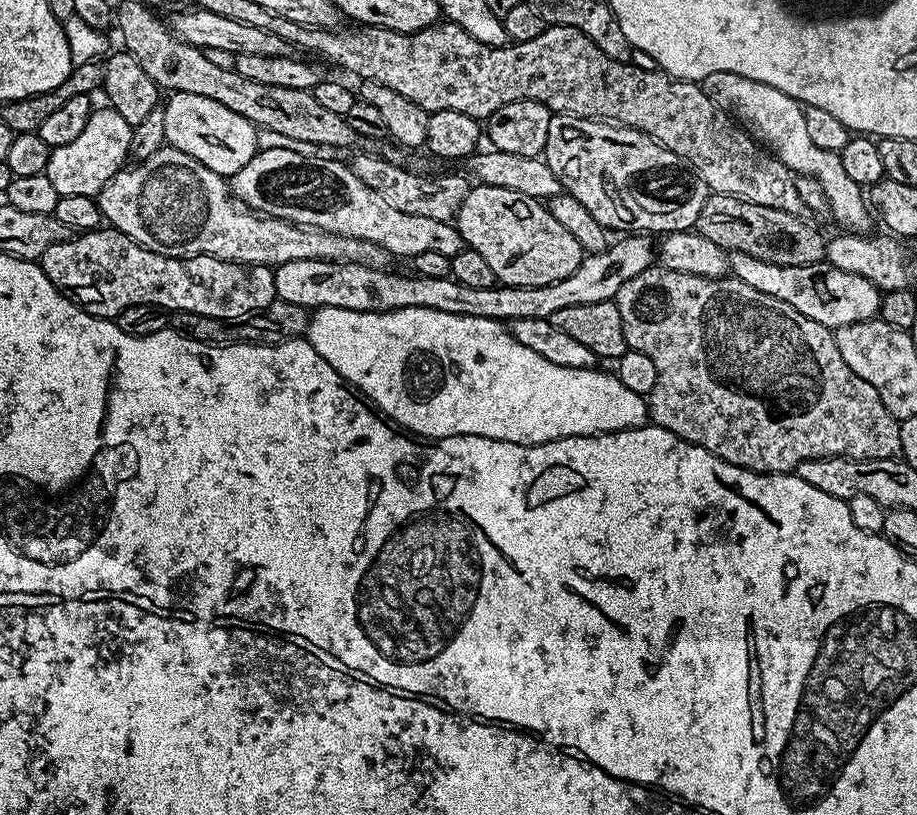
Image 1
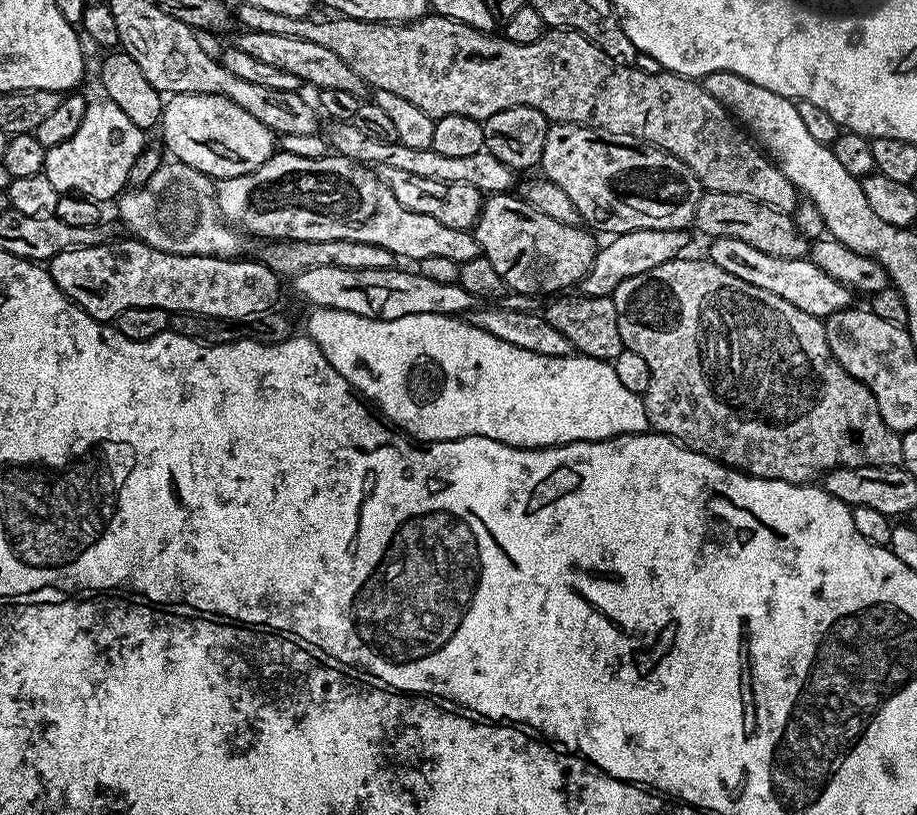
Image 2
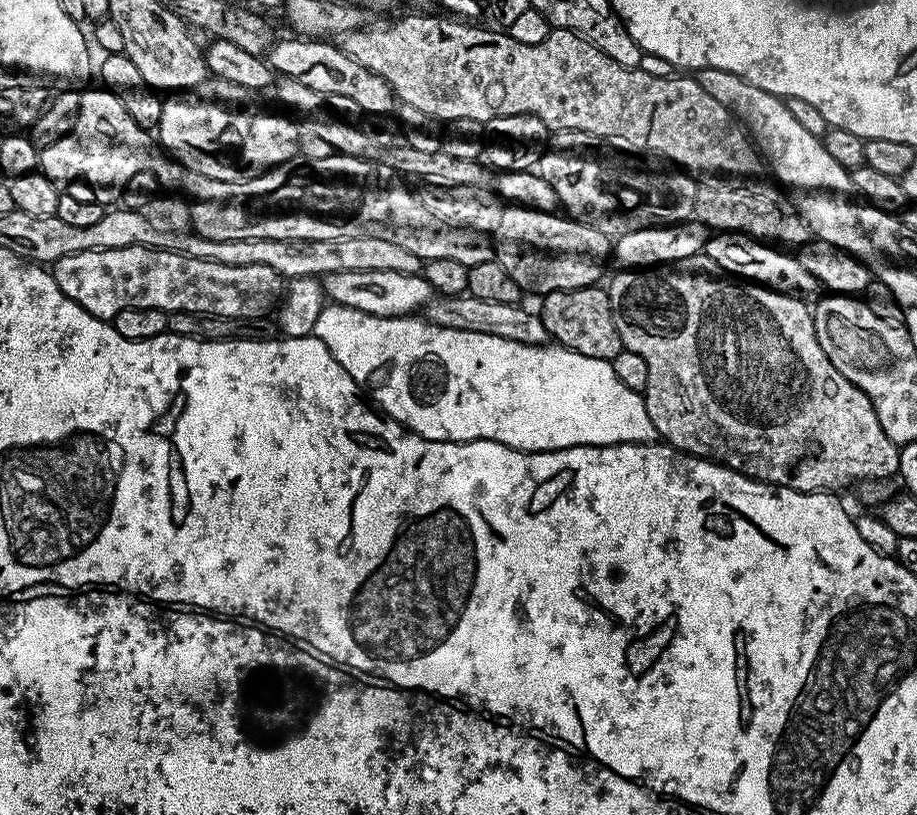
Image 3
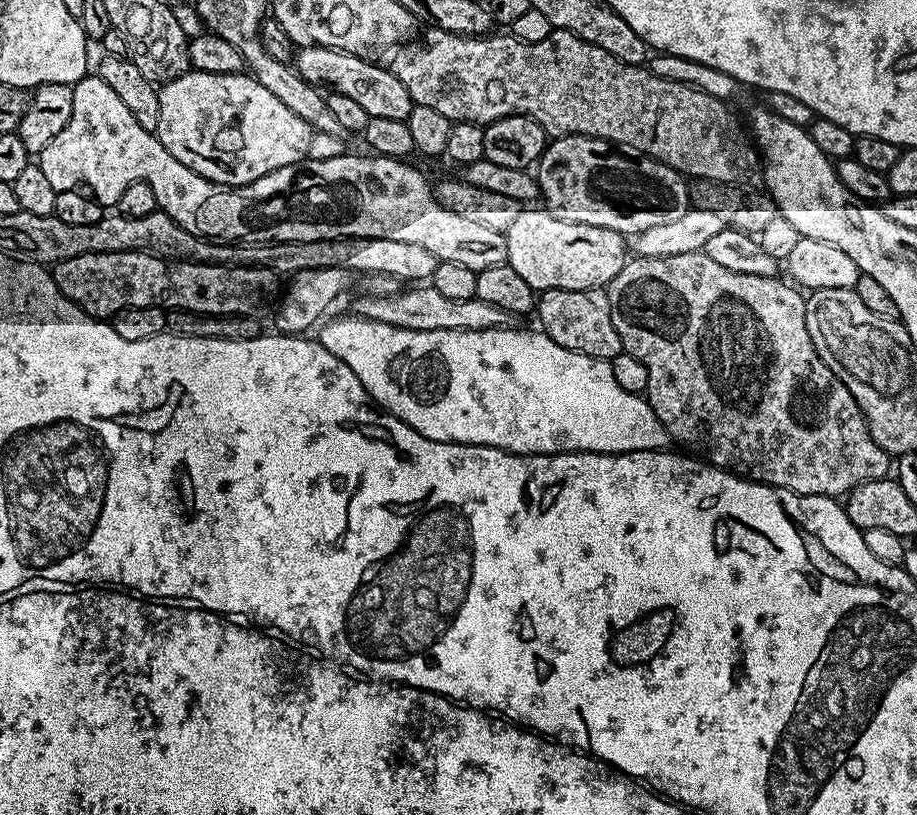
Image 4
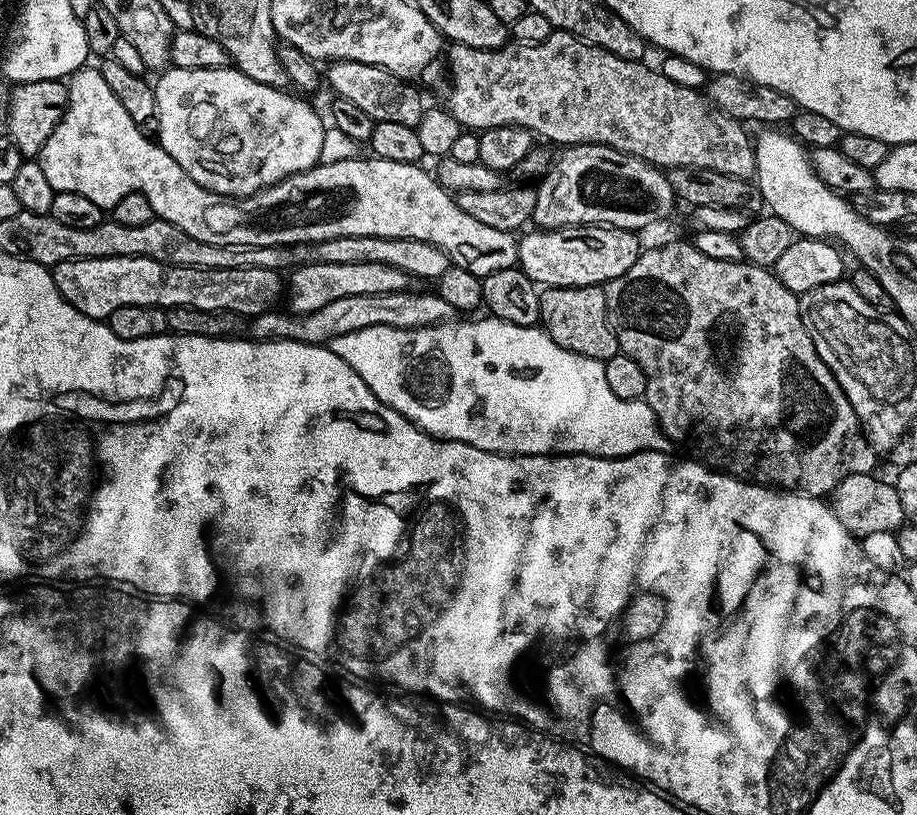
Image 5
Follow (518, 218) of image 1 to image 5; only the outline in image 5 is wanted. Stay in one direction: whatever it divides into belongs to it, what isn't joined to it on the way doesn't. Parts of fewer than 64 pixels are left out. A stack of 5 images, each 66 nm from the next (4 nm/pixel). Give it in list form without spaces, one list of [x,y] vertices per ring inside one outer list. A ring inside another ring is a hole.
[[[573,226],[531,231],[525,231],[525,236],[519,237],[518,266],[533,284],[544,288],[606,286],[614,278],[626,274],[642,251],[635,231],[615,226]]]

